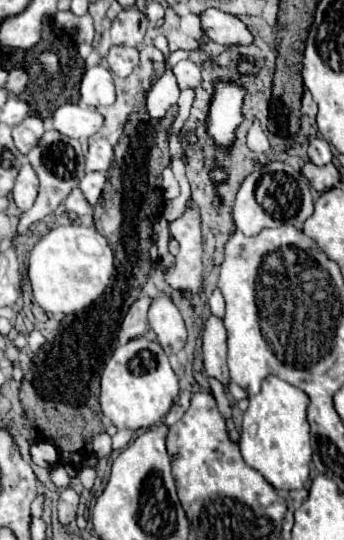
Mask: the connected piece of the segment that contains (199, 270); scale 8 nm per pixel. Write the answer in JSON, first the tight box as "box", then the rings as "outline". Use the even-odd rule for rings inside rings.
{"box":[165,200,203,296],"outline":[[[189,200],[181,218],[171,222],[171,236],[179,242],[175,262],[165,270],[165,282],[181,290],[183,296],[193,296],[203,290],[203,240],[199,206]]]}

